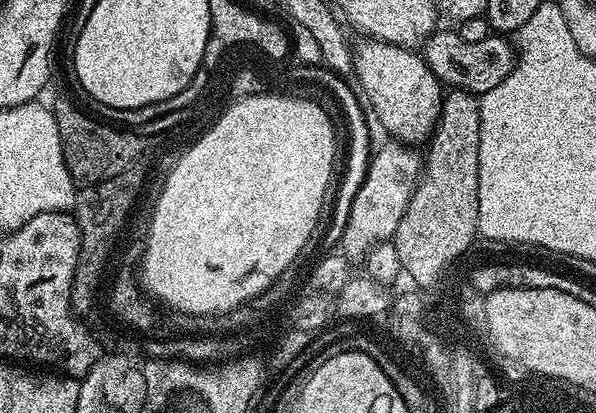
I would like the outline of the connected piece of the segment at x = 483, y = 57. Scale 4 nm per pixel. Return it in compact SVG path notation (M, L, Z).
M435 30L424 44L424 58L432 69L438 82L450 89L470 91L473 95L482 96L488 89L496 89L508 73L512 73L516 62L516 47L509 38L498 33L491 33L484 41L464 41L457 30Z

